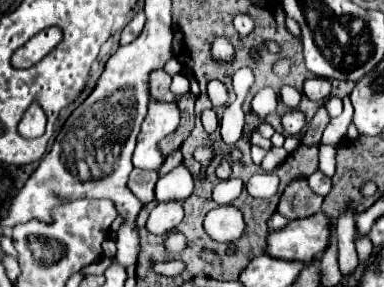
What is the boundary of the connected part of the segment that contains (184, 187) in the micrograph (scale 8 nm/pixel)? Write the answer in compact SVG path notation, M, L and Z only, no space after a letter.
M179 165L157 181L154 192L157 202L183 201L193 193L193 177L185 165Z

